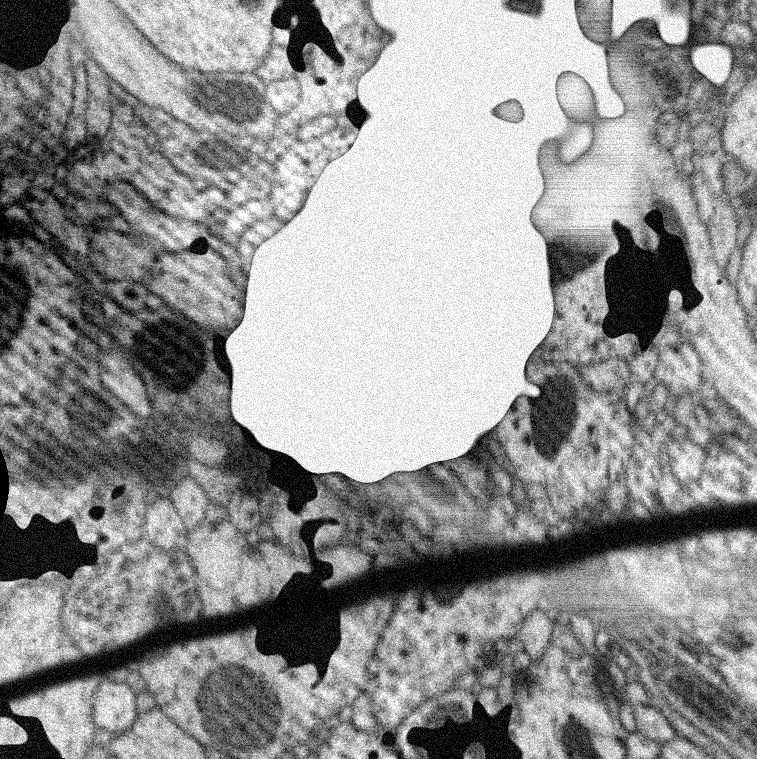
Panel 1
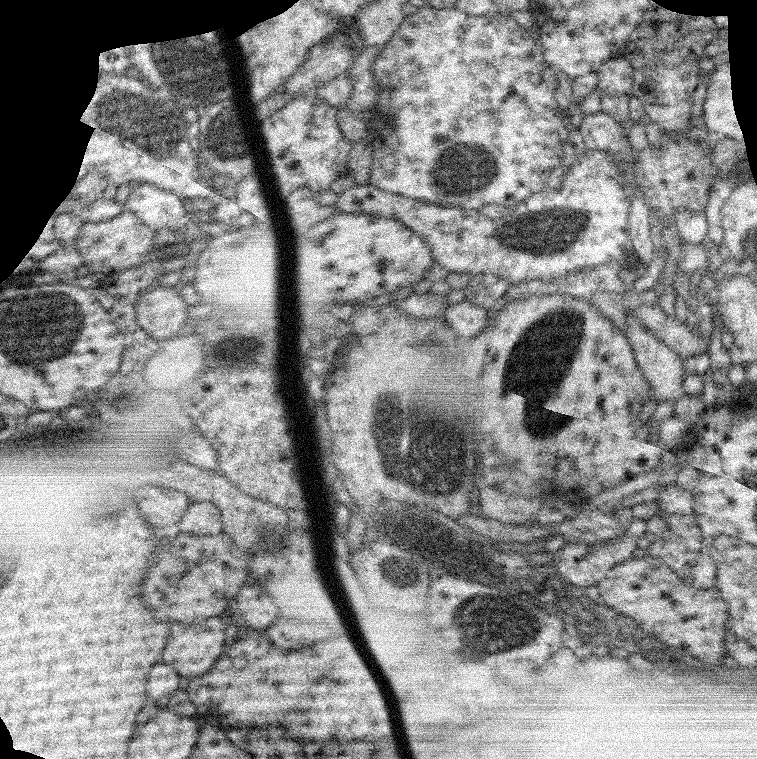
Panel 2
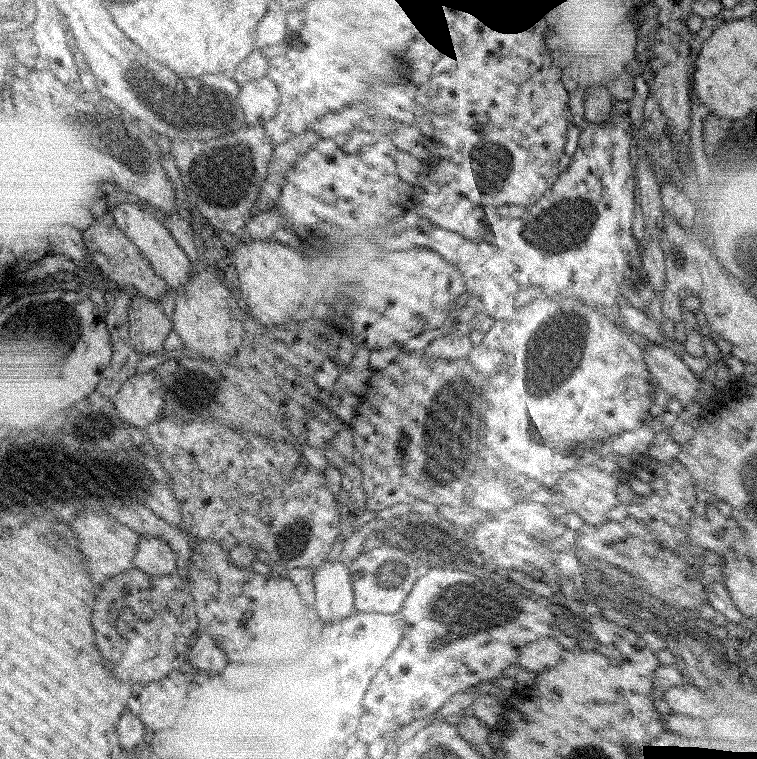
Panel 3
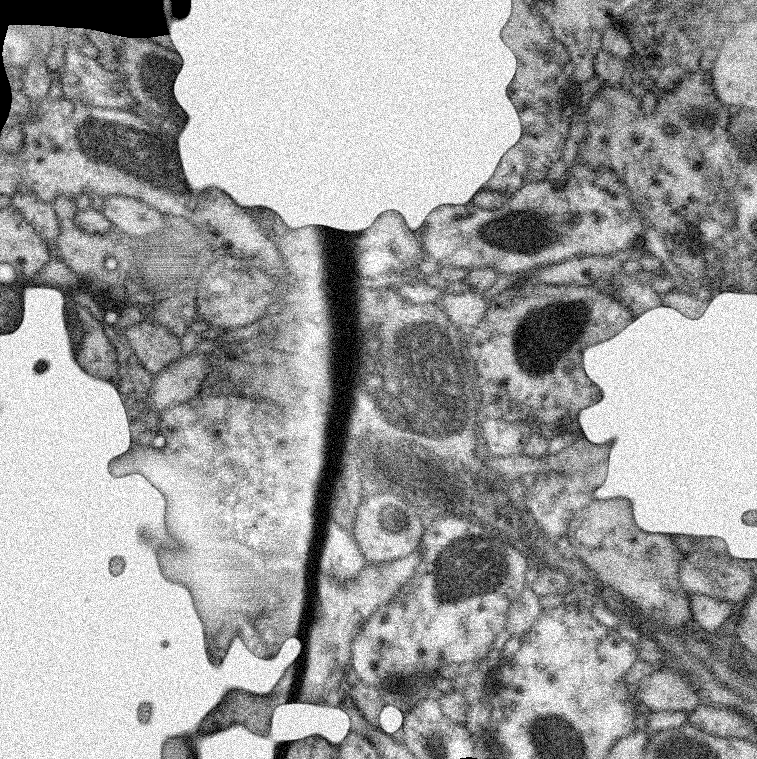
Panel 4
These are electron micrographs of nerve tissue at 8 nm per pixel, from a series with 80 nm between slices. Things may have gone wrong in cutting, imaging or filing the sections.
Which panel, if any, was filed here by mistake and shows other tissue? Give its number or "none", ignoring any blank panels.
none

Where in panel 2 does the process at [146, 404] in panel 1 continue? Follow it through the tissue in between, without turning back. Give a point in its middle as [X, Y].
[177, 364]

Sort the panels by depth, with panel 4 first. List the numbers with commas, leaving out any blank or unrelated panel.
4, 2, 3, 1

